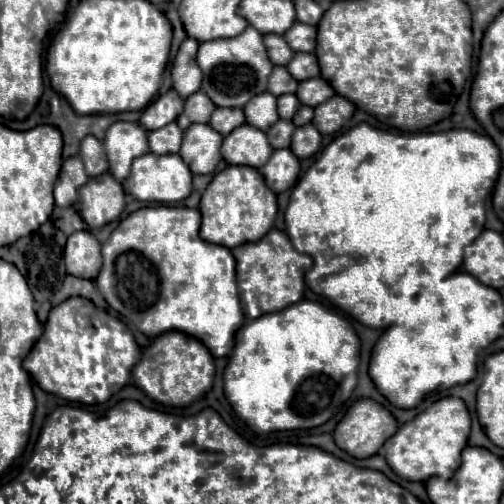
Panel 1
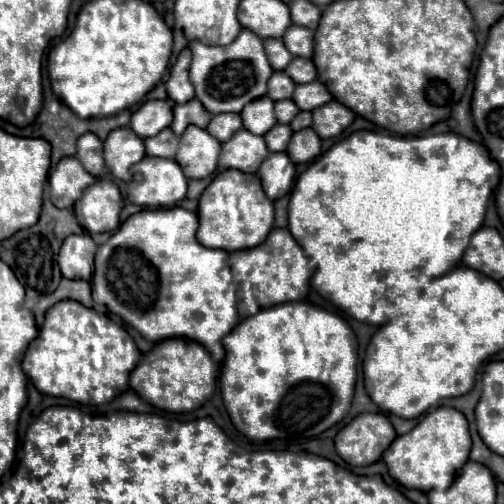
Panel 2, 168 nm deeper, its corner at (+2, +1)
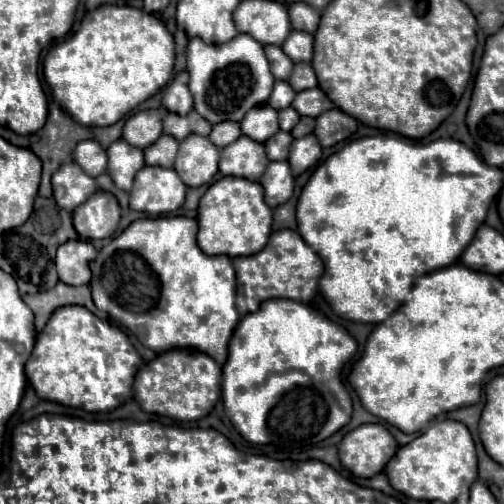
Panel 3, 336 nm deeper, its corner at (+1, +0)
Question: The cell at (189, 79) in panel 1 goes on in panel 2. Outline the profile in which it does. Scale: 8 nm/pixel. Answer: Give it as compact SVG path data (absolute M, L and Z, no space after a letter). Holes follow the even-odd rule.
M184 48L176 60L176 64L170 70L168 82L166 82L166 90L168 90L168 98L174 100L176 104L184 104L188 100L194 98L194 88L192 82L188 78L188 68L192 62L192 52L190 48Z

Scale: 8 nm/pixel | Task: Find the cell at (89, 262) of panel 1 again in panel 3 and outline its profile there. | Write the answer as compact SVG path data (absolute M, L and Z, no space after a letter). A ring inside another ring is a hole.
M67 241L59 245L55 267L59 273L59 279L67 285L89 285L91 269L89 263L95 259L97 251L89 241Z

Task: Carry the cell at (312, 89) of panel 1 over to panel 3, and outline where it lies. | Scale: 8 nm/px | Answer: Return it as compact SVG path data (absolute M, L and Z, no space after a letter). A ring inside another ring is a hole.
M315 87L315 89L305 89L305 91L297 92L291 107L297 109L299 115L319 117L321 113L333 109L333 103L329 101L329 97L319 87Z

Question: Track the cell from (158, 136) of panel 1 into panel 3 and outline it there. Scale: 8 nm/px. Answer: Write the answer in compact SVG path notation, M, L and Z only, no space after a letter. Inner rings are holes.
M161 135L153 145L149 145L145 153L147 165L161 165L161 167L173 167L175 155L179 149L179 141L171 135Z

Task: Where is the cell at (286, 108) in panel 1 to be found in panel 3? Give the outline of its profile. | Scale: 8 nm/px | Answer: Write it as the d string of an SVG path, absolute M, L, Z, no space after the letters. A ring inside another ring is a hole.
M293 107L279 111L279 125L283 131L291 131L297 121L299 121L299 113Z

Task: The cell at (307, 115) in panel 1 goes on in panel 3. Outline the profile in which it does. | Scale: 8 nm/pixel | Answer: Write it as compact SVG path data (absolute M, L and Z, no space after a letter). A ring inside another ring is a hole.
M301 117L301 121L293 127L293 137L297 139L297 137L305 137L305 135L309 135L309 133L313 133L313 129L315 129L315 119L311 119L311 117Z

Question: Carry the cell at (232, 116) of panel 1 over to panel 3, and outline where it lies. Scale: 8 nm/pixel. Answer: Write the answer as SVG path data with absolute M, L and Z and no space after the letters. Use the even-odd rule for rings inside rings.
M223 121L221 125L213 125L213 131L209 135L209 141L213 141L213 145L217 145L219 149L223 149L225 145L233 143L235 139L241 137L241 127L239 123L233 121Z

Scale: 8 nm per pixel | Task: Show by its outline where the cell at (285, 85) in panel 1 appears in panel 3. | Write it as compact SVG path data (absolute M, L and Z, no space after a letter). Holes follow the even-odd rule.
M275 81L273 93L269 97L269 105L279 111L279 109L289 107L291 101L293 101L293 97L295 97L295 91L291 89L291 85L287 81Z

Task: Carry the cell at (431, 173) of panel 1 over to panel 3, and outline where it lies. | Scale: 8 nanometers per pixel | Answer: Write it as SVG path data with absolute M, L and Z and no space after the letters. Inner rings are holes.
M363 137L363 139L355 139L349 141L341 151L333 153L327 161L323 161L315 173L311 175L309 183L303 187L301 197L297 201L297 223L299 223L299 233L301 237L307 241L307 245L325 261L325 273L319 281L319 289L323 293L323 297L327 299L327 303L331 305L331 309L347 319L347 321L355 321L355 323L381 323L385 321L385 317L389 317L399 305L403 305L403 301L395 299L395 291L397 285L403 285L405 281L405 273L407 275L423 275L423 273L431 273L449 265L455 265L465 249L465 245L469 245L469 241L473 239L473 233L477 231L477 227L485 221L489 203L497 197L497 193L501 191L503 185L503 173L497 167L487 167L487 163L483 163L469 147L465 147L463 143L455 141L455 139L437 139L431 143L415 143L415 141L407 141L401 137Z

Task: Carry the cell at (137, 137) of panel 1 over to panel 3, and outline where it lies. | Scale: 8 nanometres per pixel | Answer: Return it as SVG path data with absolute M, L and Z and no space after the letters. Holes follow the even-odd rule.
M119 139L107 149L107 157L109 157L109 167L107 167L109 177L113 179L117 189L129 191L135 173L145 165L143 151L133 149L129 143Z

